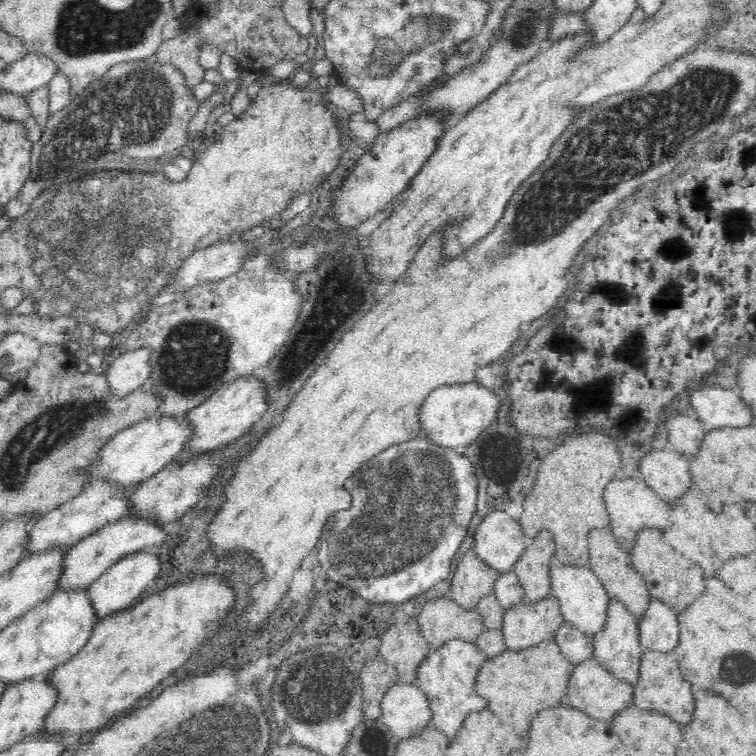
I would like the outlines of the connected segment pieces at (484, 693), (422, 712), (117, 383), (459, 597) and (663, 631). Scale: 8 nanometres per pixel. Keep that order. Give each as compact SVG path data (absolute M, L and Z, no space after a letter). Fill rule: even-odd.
M554 640L517 651L506 648L503 653L487 657L478 667L474 688L482 698L486 698L488 708L502 722L510 724L516 734L526 734L528 724L538 710L566 702L565 692L573 665ZM522 712L526 712L526 716L520 716Z
M414 682L393 684L382 695L380 708L380 720L397 738L404 738L410 732L418 734L430 720L428 700Z
M134 347L110 362L105 379L112 396L122 399L146 382L149 354L146 347Z
M468 549L454 562L454 574L450 576L446 590L460 606L474 608L484 595L493 592L499 574L480 559L473 549Z
M651 598L644 614L638 619L640 646L653 651L674 650L679 641L676 612L666 603Z

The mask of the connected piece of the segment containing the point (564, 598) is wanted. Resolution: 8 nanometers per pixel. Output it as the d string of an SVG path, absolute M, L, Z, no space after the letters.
M553 561L549 572L551 592L558 601L563 620L589 636L598 632L605 623L607 604L611 598L598 577L592 573L592 569L587 565L579 567Z

